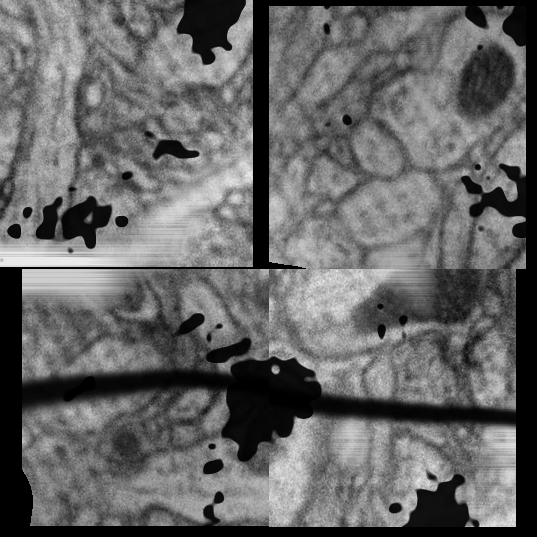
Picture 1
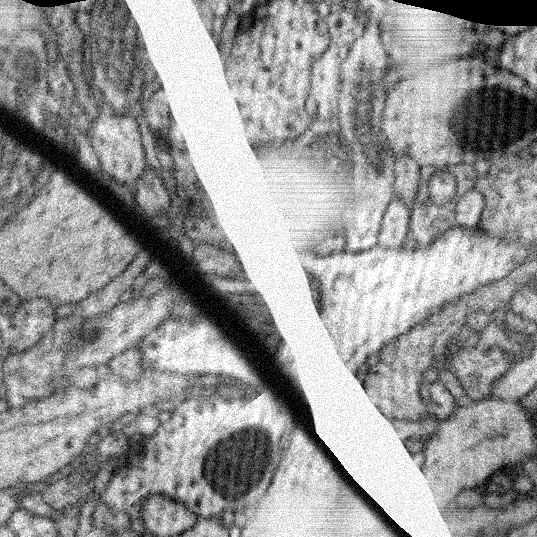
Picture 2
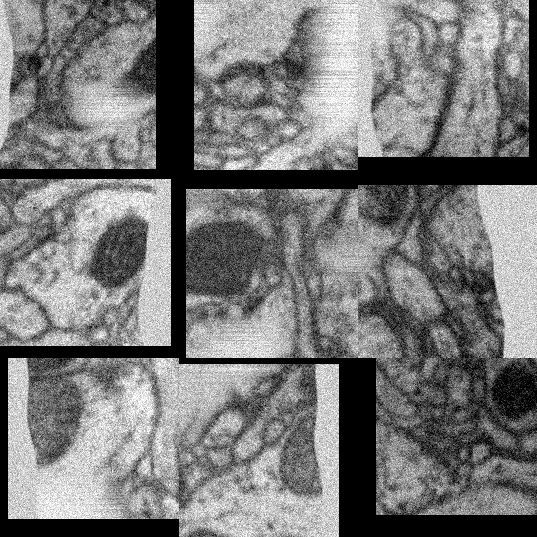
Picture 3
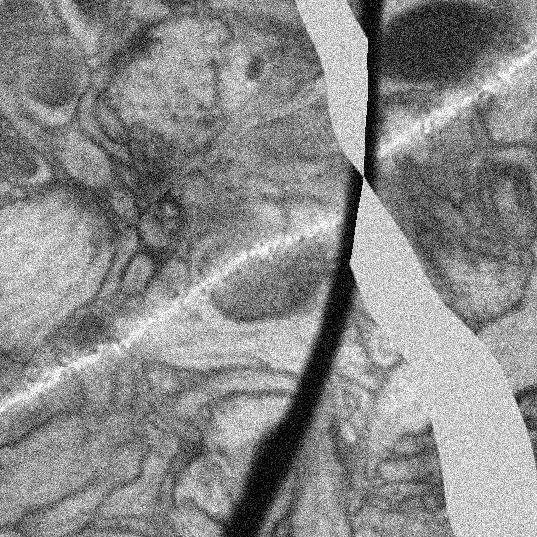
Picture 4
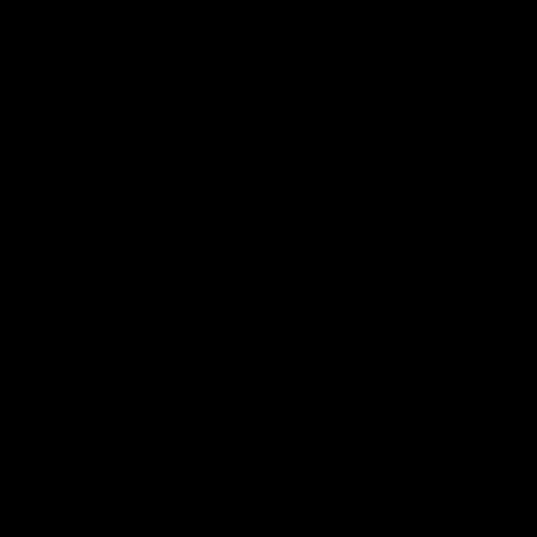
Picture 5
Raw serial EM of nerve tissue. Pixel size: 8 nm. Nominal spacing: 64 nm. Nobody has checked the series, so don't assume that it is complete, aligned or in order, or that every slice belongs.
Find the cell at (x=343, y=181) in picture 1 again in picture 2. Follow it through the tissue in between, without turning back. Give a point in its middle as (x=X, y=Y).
(x=38, y=534)

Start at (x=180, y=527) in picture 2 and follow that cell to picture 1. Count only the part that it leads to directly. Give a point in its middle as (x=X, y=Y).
(x=375, y=151)

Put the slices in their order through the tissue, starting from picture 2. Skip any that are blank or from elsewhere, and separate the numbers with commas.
2, 4, 3, 1

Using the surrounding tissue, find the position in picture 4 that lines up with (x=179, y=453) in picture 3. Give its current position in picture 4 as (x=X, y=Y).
(x=99, y=306)

